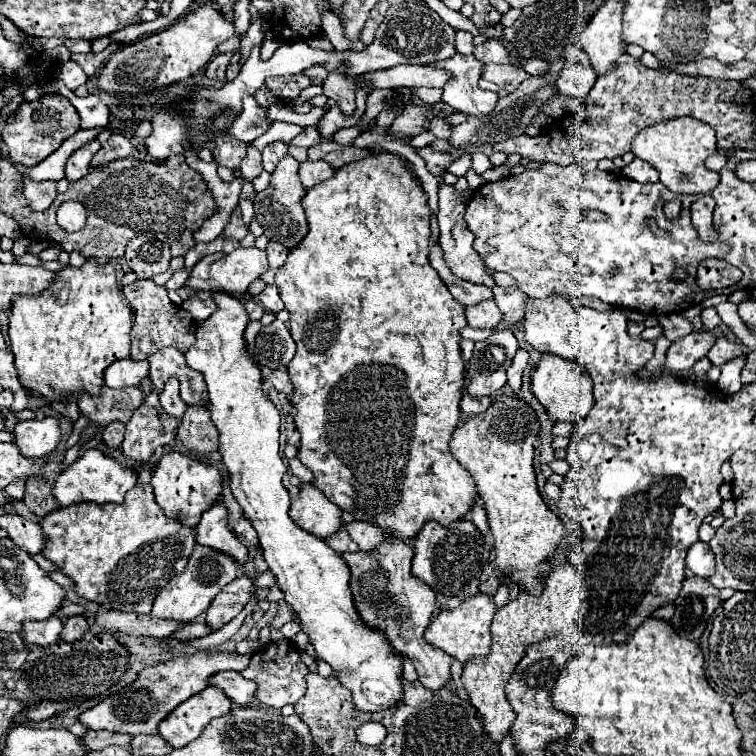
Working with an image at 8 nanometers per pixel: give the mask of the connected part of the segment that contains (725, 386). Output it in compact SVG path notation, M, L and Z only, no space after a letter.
M736 358L728 364L722 366L722 374L720 374L720 380L718 380L718 390L720 392L726 392L726 394L734 394L740 386L740 372L744 368L744 358Z

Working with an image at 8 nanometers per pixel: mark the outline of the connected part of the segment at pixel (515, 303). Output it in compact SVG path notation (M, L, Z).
M494 286L492 290L494 290L494 302L498 304L498 310L502 312L502 322L506 326L514 326L516 322L522 322L526 314L524 302L528 300L528 296L520 292L518 288Z

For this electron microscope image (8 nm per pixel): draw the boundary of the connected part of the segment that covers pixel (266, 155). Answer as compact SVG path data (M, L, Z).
M274 142L274 144L268 144L264 150L262 150L262 164L264 164L264 170L266 172L274 172L276 164L288 154L288 146L284 142Z

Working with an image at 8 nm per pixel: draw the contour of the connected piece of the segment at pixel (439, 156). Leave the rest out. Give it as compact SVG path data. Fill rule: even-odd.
M420 148L418 154L426 160L428 170L434 176L440 176L444 170L448 170L448 166L452 164L452 156L450 154L442 154L442 152L434 152L432 148Z

